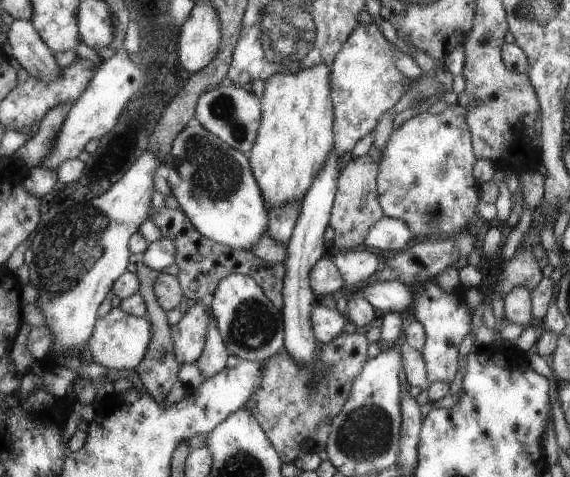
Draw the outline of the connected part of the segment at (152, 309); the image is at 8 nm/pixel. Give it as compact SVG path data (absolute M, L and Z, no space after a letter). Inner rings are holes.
M138 257L134 260L134 263L136 265L135 273L140 281L138 293L142 296L146 306L145 316L152 325L152 336L148 348L145 351L144 358L140 360L140 364L135 367L134 370L137 372L137 376L140 378L146 392L152 396L152 399L158 403L159 406L166 409L169 408L169 404L165 403L163 400L165 400L167 392L171 390L173 383L177 380L176 374L178 373L179 364L174 355L173 339L170 326L167 324L165 311L158 305L152 287L159 273L143 265Z

